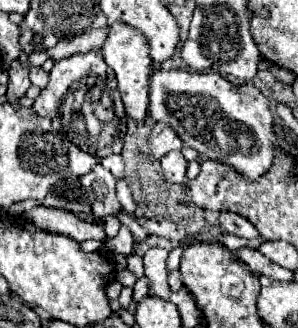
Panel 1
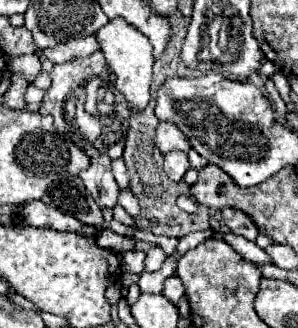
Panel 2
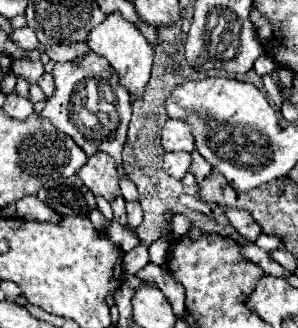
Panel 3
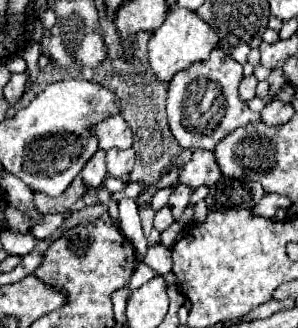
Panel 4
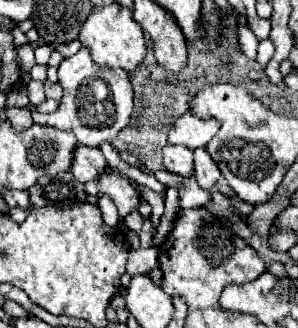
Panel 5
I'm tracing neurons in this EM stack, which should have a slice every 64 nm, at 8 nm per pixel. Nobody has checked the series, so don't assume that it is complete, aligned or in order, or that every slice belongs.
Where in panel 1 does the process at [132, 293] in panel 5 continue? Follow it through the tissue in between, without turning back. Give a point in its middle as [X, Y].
[160, 321]

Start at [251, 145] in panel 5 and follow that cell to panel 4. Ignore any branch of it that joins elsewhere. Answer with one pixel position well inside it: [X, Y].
[46, 145]

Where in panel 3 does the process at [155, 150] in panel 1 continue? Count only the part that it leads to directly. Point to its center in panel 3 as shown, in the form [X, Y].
[175, 136]

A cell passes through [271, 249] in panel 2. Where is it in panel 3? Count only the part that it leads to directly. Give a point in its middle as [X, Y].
[284, 258]

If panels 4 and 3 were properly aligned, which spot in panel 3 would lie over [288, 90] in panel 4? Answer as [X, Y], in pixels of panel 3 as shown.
[9, 90]

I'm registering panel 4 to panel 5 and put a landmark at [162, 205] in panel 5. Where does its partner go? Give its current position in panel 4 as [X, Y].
[135, 205]

